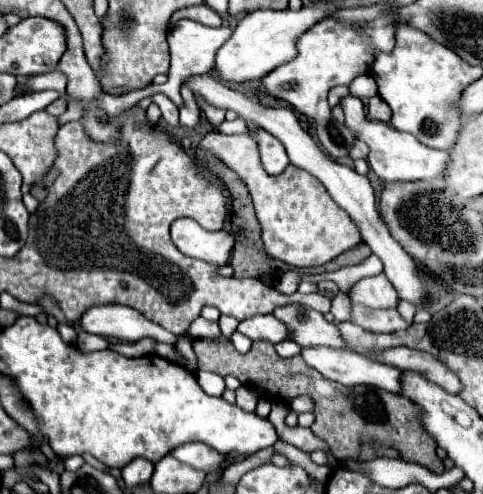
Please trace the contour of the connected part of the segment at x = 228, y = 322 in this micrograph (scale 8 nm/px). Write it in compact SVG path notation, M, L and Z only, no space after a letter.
M222 315L220 321L218 321L218 325L220 325L220 329L222 329L222 335L224 335L224 337L230 337L230 335L236 331L236 327L238 327L238 319L234 319L234 317L230 317L230 315Z

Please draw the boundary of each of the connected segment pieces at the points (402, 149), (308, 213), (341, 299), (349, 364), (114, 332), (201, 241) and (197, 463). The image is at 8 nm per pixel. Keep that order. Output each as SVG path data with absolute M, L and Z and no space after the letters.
M354 95L342 97L340 107L346 113L346 127L352 129L360 141L368 143L368 147L370 147L370 155L368 155L370 169L382 181L392 183L392 181L418 181L418 179L444 177L444 173L448 169L448 163L450 163L450 151L440 151L440 149L426 147L414 135L402 133L388 123L382 123L382 121L380 123L366 123L362 101Z
M210 131L202 139L200 149L212 151L220 157L248 185L254 199L256 217L264 231L264 251L270 257L292 267L318 267L362 241L360 231L352 225L348 213L336 205L314 175L294 165L288 165L282 175L268 175L260 163L258 145L250 135L224 135Z
M338 293L334 299L332 299L332 309L330 313L334 315L334 321L348 321L348 313L350 313L350 297L346 293Z
M302 347L300 357L314 367L316 371L320 371L324 377L328 377L330 381L338 381L342 385L374 385L392 393L400 395L400 371L392 365L384 365L378 361L370 361L368 357L362 357L358 353L352 351L344 351L344 349L334 349L334 347Z
M94 305L90 307L84 317L80 319L84 331L102 335L102 337L114 337L120 341L136 343L144 337L154 337L162 343L176 343L176 335L168 333L164 327L148 321L144 315L140 315L136 309L126 305Z
M178 219L172 223L172 241L188 257L226 265L236 235L228 231L208 233L192 219Z
M184 443L172 451L176 459L180 459L186 465L192 465L194 469L202 469L206 473L210 471L222 471L222 455L214 451L210 445L204 443Z

